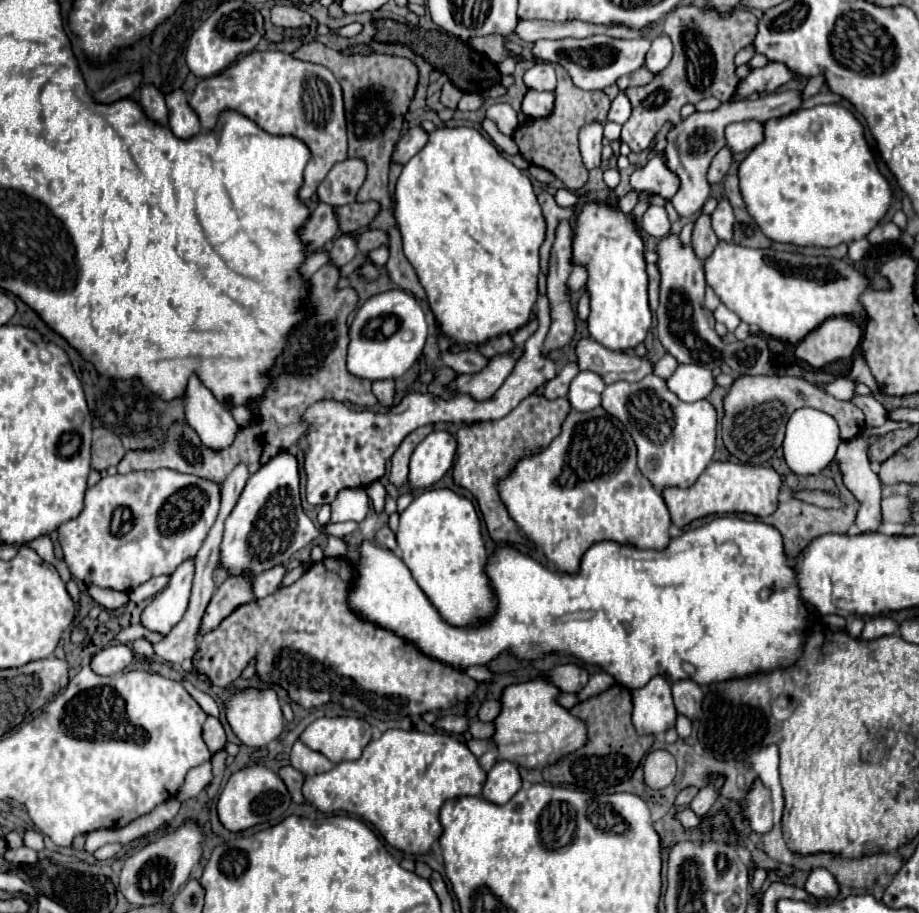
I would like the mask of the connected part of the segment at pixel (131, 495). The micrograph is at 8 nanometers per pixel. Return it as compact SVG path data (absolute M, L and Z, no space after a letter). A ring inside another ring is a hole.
M160 468L154 472L132 472L104 476L96 486L86 490L84 510L58 528L64 560L74 578L92 582L100 588L130 592L160 574L172 574L178 564L194 556L204 544L220 508L220 486L204 478Z

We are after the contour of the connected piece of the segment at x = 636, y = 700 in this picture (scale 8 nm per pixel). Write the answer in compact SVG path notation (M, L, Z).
M654 676L646 686L632 690L632 722L638 734L664 734L676 724L672 686L664 676Z

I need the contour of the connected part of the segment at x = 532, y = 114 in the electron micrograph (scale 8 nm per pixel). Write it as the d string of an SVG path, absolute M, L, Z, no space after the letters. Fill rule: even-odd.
M528 90L522 100L522 114L528 118L544 118L552 112L554 94L552 92L538 92Z

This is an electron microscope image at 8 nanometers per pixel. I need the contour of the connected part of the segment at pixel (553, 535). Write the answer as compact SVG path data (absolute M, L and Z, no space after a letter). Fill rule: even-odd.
M604 408L570 412L556 442L532 458L522 458L516 470L500 482L500 496L522 532L566 574L576 574L586 550L602 540L630 544L642 550L664 550L670 544L672 520L664 496L642 476L636 464L636 444L626 426Z

